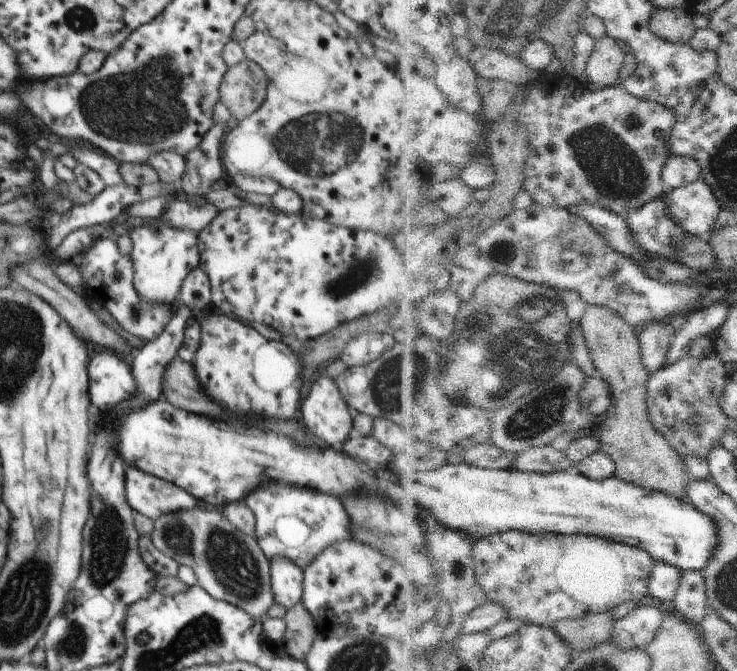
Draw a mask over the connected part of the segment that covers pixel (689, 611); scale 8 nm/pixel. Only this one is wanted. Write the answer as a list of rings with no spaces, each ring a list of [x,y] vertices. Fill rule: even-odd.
[[[683,571],[681,587],[675,598],[678,614],[700,630],[706,620],[710,604],[705,577],[701,571]]]

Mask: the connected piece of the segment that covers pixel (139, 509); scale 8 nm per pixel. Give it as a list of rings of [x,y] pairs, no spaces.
[[[128,466],[125,472],[126,498],[134,513],[143,514],[154,521],[159,516],[193,509],[200,504],[173,482],[136,470],[134,466]]]

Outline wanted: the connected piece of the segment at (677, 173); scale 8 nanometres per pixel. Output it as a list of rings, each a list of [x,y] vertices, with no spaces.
[[[673,157],[663,170],[665,184],[669,190],[688,186],[702,178],[702,165],[694,157]]]

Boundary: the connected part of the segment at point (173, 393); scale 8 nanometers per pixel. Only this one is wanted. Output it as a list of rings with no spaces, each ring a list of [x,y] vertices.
[[[173,358],[167,365],[162,377],[161,387],[168,402],[186,412],[216,416],[220,420],[234,420],[224,416],[219,406],[203,391],[196,373],[190,363]]]

